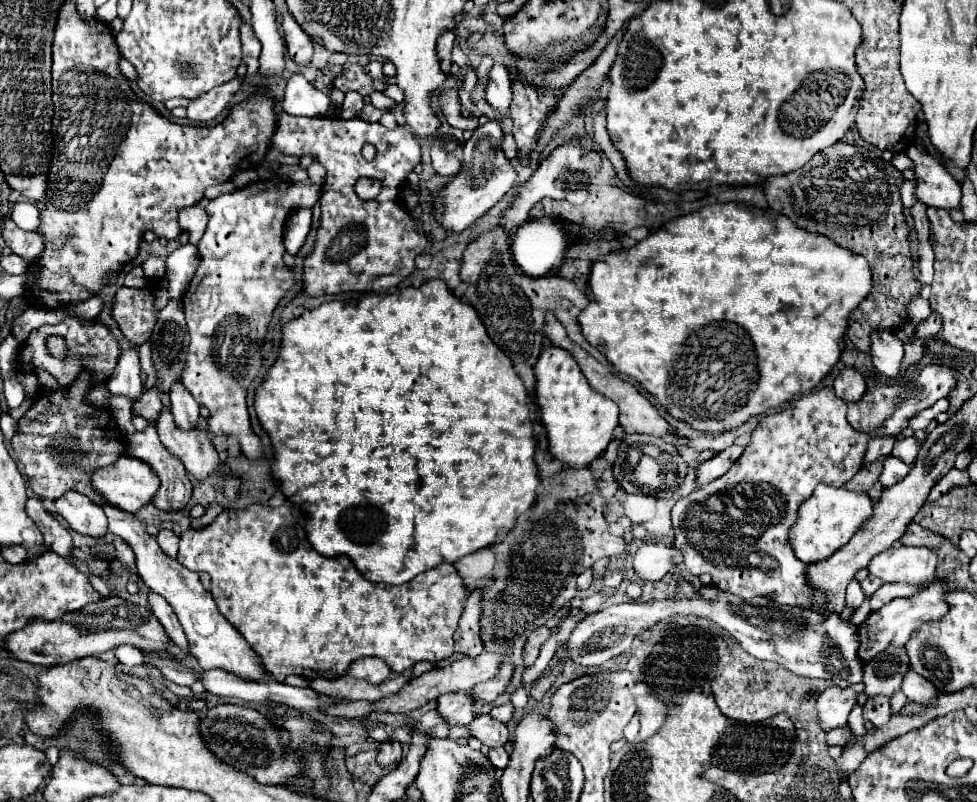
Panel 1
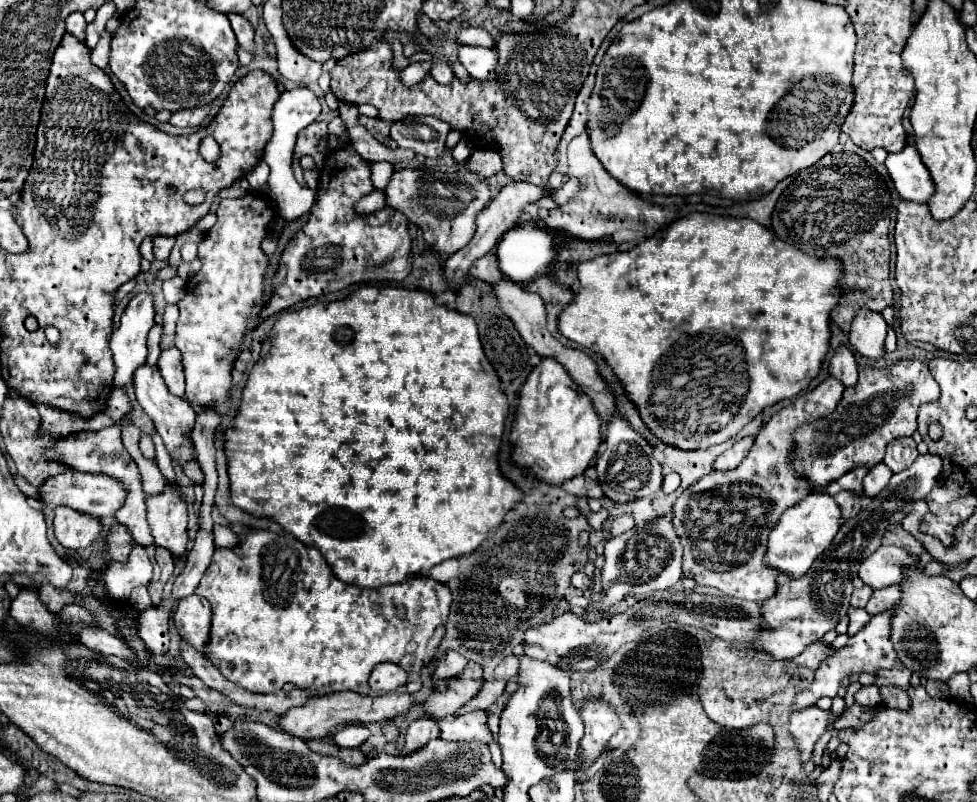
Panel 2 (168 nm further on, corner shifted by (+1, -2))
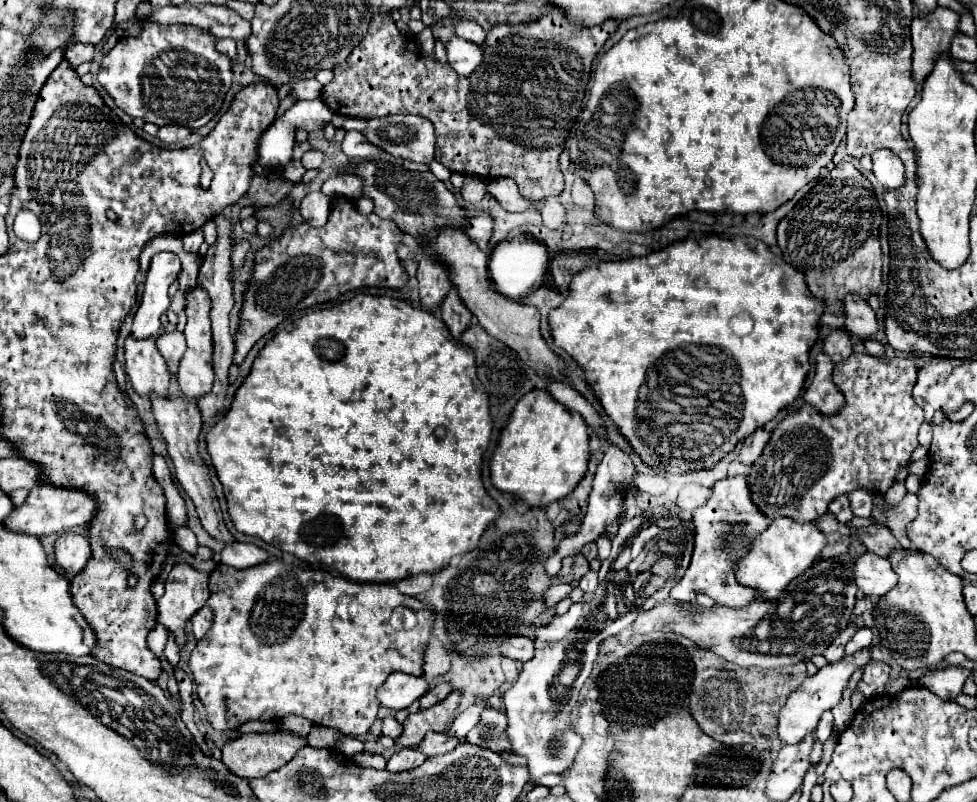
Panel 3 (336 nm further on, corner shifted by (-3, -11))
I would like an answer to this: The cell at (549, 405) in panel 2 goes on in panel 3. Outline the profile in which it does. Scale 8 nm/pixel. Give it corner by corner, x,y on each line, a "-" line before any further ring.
532,389
512,411
506,429
500,435
500,441
494,449
490,461
490,479
492,485
502,493
512,493
516,499
524,501
528,507
546,507
552,501
564,499
574,491
578,481
588,469
588,425
580,413
568,411
564,405
556,403
544,389

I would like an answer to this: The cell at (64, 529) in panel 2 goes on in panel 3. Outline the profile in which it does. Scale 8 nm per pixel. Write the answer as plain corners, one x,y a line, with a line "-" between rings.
64,533
54,543
54,557
56,563
64,569
64,575
72,579
76,573
84,569
90,559
90,545
88,539
76,533

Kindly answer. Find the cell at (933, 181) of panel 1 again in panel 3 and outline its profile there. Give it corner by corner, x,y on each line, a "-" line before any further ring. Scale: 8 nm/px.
878,149
872,153
872,173
884,187
902,187
904,185
904,165
898,155
888,149

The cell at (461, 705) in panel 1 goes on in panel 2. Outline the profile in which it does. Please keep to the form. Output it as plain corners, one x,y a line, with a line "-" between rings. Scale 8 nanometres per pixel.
422,716
422,718
414,720
414,722
410,722
408,732
406,732
404,752
412,754
412,752
416,752
418,748
422,748
432,738
440,738
438,720
432,718
432,716

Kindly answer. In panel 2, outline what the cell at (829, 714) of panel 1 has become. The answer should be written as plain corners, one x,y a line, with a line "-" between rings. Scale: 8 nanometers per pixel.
808,706
792,714
790,732
796,740
796,746
802,752
804,762
812,756
812,750
820,740
820,736
830,728
832,718
834,718
832,710
822,710
818,706

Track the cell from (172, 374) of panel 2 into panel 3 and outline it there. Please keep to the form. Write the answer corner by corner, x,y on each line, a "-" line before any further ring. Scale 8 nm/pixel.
170,331
170,333
158,335
158,349
168,363
168,371
172,371
172,375
176,375
176,363
180,361
180,355
186,351
184,333

